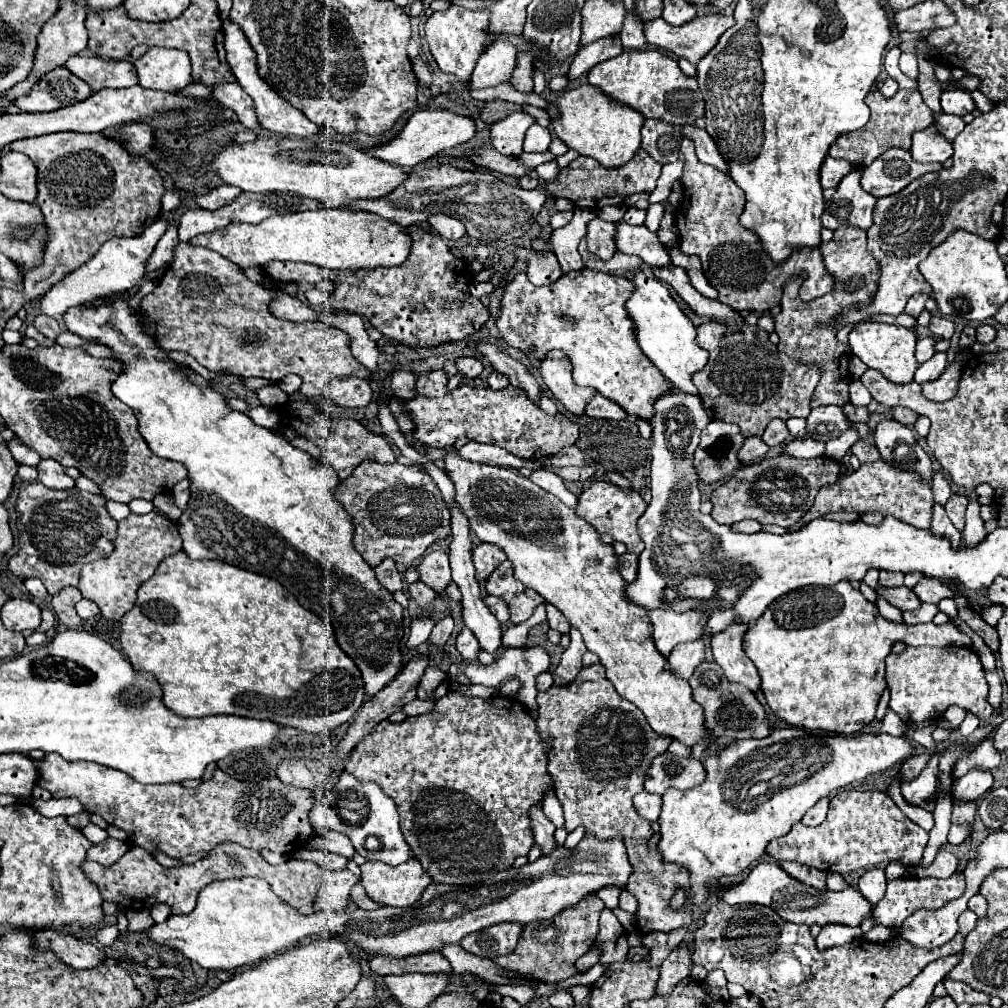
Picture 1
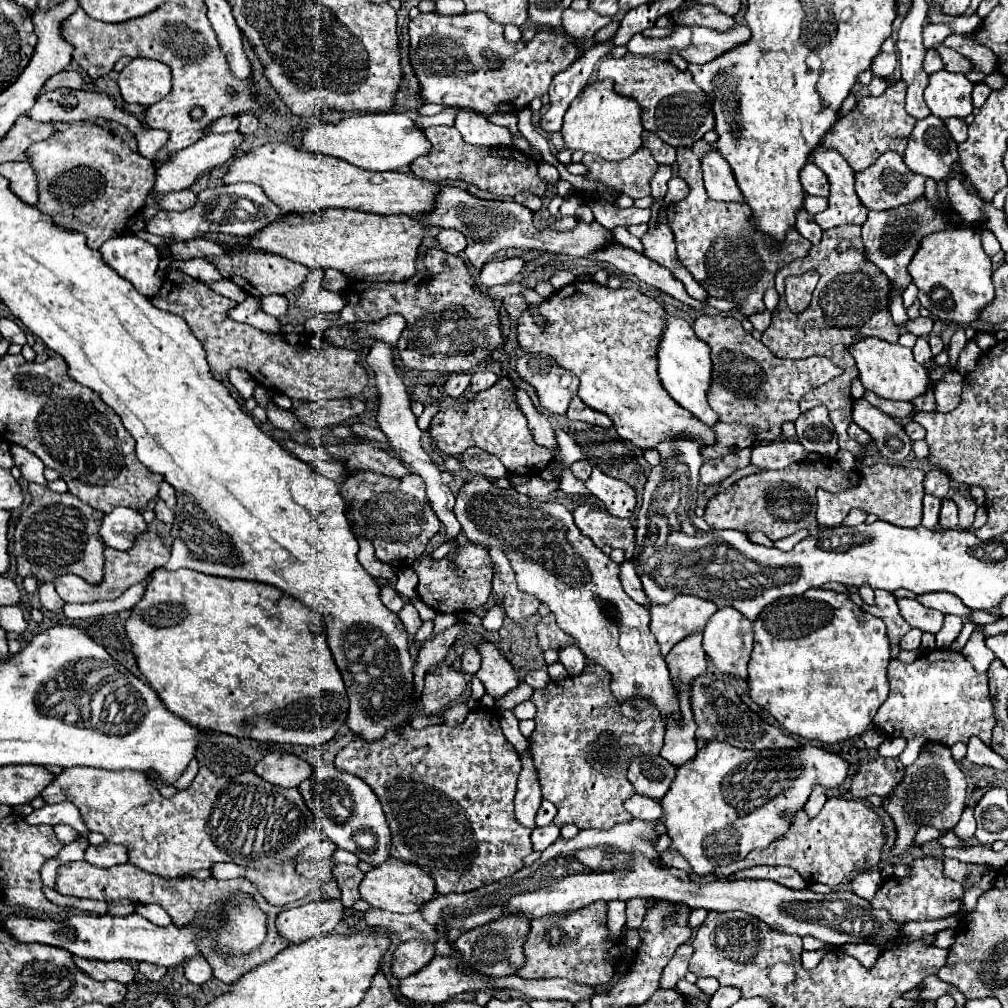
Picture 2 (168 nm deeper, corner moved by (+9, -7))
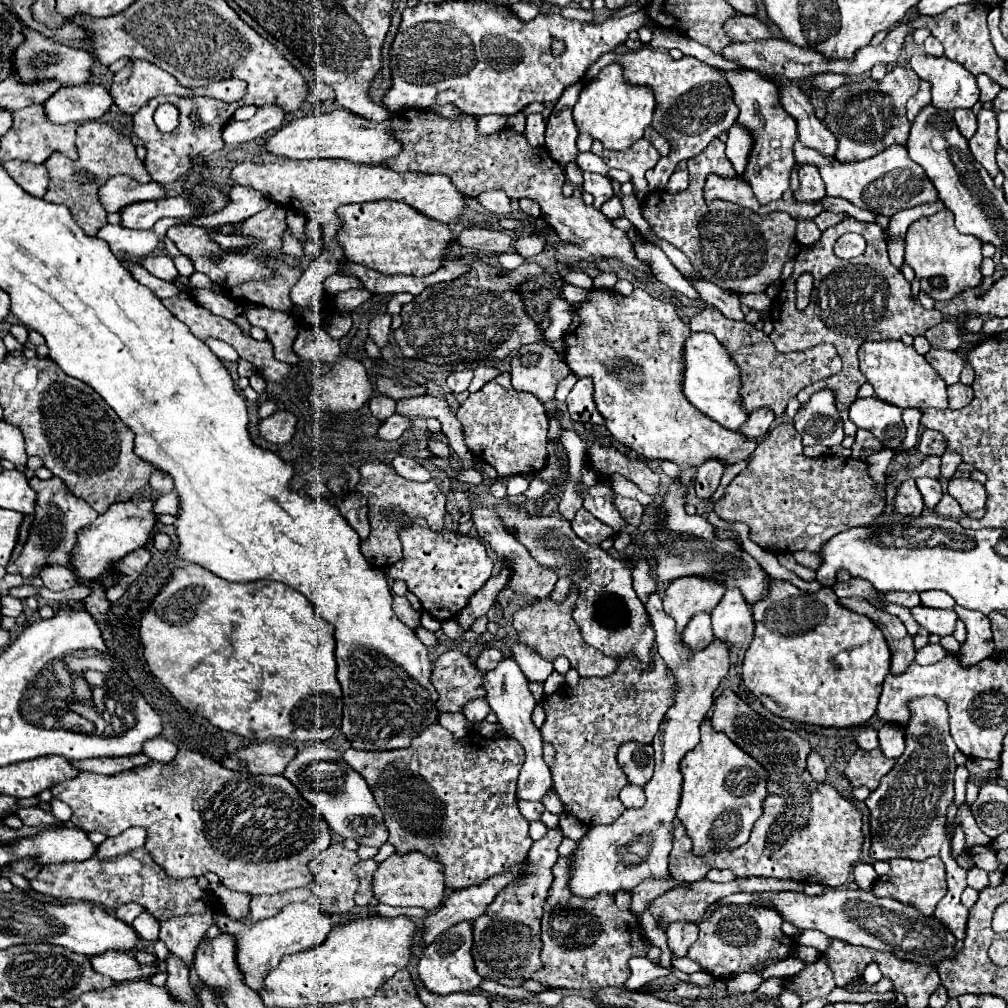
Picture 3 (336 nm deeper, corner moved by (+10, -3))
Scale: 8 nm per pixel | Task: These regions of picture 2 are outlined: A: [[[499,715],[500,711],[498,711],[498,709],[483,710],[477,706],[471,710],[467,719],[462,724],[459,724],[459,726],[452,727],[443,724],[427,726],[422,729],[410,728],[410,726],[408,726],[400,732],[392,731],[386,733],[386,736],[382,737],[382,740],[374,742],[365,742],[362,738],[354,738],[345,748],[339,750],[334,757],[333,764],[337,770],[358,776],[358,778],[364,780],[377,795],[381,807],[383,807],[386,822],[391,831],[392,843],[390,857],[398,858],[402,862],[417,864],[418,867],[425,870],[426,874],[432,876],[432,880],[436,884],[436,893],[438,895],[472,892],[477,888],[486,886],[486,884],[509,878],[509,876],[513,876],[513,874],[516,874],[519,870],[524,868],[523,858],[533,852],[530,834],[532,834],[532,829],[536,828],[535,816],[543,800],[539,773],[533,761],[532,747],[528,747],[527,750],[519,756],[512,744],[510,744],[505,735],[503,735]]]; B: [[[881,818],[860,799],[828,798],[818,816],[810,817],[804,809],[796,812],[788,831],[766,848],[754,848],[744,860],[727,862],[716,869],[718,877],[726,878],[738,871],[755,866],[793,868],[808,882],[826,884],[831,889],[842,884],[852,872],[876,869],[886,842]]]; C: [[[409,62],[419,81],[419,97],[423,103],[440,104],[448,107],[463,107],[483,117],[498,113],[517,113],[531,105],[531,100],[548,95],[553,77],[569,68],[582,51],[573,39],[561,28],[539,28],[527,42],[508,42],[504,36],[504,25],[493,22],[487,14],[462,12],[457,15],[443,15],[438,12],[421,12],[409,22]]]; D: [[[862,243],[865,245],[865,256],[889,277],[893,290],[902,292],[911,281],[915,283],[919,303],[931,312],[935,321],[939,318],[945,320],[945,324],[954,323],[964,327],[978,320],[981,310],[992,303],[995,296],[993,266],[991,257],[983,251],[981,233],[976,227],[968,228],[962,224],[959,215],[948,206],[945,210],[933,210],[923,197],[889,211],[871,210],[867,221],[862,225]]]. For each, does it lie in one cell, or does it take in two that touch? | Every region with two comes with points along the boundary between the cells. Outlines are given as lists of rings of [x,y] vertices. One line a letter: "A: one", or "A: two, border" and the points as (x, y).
A: two, border (520, 756), (521, 766), (515, 784), (513, 814), (518, 822), (531, 829)
B: one
C: one
D: two, border (964, 226), (953, 225), (934, 231), (929, 233), (918, 244), (908, 267), (912, 280)

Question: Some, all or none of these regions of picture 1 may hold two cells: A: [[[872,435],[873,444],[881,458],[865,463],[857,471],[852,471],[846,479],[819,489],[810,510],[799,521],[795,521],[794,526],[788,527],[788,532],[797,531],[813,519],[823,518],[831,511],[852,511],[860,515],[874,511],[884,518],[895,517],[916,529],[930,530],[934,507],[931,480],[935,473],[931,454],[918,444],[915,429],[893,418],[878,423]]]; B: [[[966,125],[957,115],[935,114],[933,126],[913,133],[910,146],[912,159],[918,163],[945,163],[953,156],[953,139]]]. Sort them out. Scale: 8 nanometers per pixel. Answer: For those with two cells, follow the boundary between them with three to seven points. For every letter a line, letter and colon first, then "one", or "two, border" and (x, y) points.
A: two, border (880, 458), (896, 468), (912, 472), (921, 481), (930, 482)
B: two, border (933, 125), (938, 133), (952, 142)

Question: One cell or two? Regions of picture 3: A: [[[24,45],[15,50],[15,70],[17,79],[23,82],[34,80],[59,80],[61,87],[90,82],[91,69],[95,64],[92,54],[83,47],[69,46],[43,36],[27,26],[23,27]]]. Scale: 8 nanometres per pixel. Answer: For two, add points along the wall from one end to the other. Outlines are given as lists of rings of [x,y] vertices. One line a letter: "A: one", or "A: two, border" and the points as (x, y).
A: one

